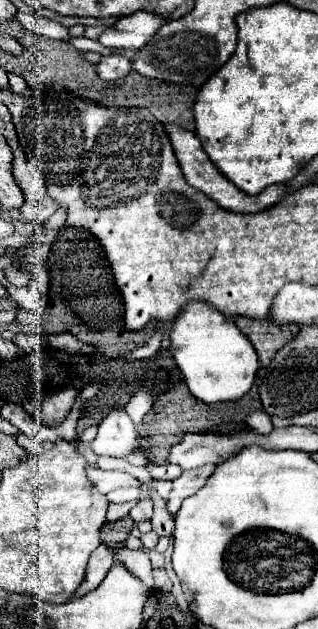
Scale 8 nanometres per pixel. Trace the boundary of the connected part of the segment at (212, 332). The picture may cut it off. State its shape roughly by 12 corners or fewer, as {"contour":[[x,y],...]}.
{"contour":[[202,300],[170,352],[206,404],[240,400],[258,370],[238,326]]}

